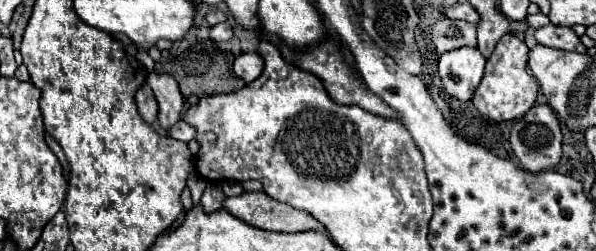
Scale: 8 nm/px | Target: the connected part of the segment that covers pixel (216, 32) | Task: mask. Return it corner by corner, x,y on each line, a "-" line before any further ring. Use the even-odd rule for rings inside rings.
228,21
218,23
218,25
214,25
214,27
210,29
210,39
212,39
212,41
218,41
218,43
228,41
232,35
234,35
234,33
232,33
232,25
230,25

